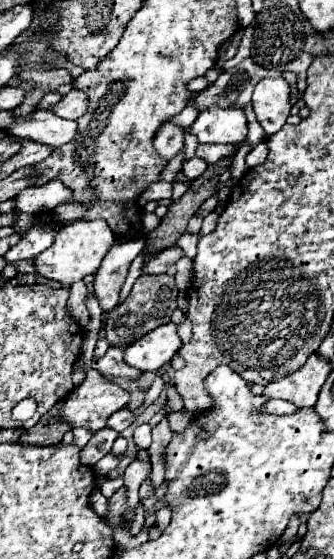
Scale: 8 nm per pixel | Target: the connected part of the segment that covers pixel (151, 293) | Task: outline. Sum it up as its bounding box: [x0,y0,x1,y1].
[105,274,177,348]

